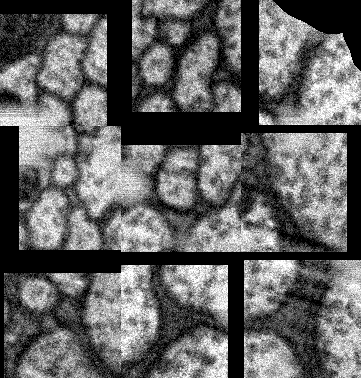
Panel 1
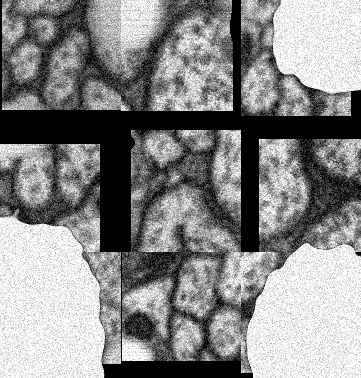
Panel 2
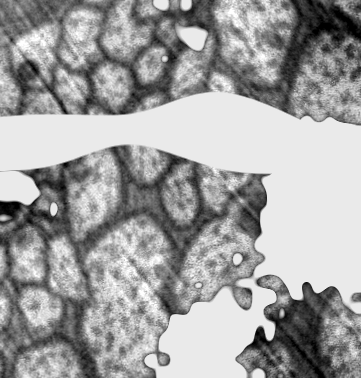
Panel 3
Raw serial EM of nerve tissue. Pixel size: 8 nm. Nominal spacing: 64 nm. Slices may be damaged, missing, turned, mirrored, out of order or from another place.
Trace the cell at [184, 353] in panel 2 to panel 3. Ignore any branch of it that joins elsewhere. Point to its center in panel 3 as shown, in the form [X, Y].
[73, 89]

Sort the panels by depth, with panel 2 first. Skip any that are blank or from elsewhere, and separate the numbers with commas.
2, 1, 3

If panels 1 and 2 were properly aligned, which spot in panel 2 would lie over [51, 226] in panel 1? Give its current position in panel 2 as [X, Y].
[263, 92]

